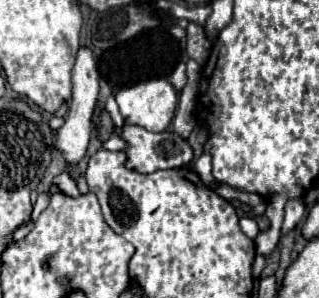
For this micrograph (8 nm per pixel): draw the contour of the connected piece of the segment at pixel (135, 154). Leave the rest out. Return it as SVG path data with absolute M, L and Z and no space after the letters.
M125 124L121 130L115 130L119 136L123 136L129 146L127 146L127 166L141 172L141 174L151 174L157 170L173 170L173 168L181 168L189 162L193 162L193 148L189 146L189 142L181 136L177 136L175 132L149 132L141 126L131 126Z

